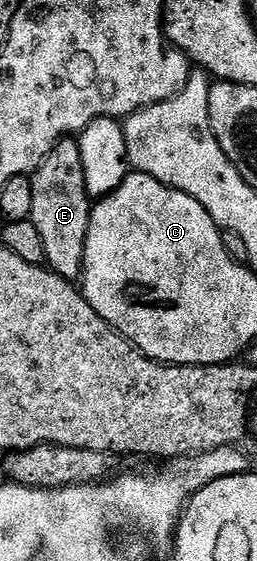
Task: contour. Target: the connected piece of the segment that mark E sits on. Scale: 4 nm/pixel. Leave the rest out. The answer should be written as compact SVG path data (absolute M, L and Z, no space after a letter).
M64 137L30 180L33 185L30 220L37 225L37 233L41 233L41 241L45 244L46 266L63 279L78 280L83 273L85 241L93 206L92 196L85 189L85 165L81 165L78 138Z

